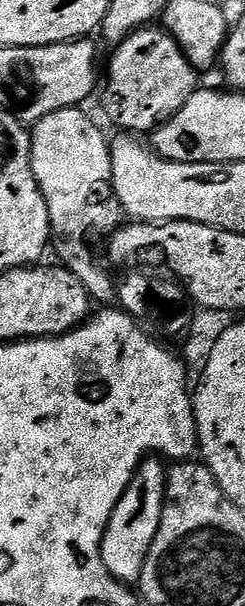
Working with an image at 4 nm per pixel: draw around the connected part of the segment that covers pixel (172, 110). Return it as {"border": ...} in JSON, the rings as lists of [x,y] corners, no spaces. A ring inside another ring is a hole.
{"border":[[[140,29],[117,43],[110,58],[110,75],[104,78],[106,91],[102,94],[102,102],[106,105],[106,114],[126,132],[152,132],[180,112],[200,86],[199,71],[187,60],[177,40],[165,29],[154,29]]]}

